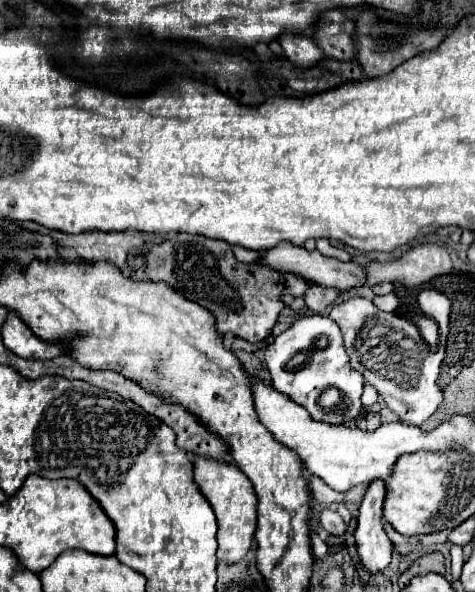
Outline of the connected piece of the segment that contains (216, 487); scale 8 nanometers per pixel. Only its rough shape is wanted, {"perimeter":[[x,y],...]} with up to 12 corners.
{"perimeter":[[197,456],[195,482],[219,524],[217,558],[237,564],[257,496],[235,462]]}

